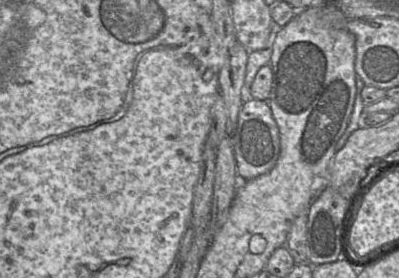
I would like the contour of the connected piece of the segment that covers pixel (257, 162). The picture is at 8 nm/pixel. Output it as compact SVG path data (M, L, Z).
M253 99L242 104L233 135L233 151L240 182L268 173L276 165L280 152L279 132L266 100Z

